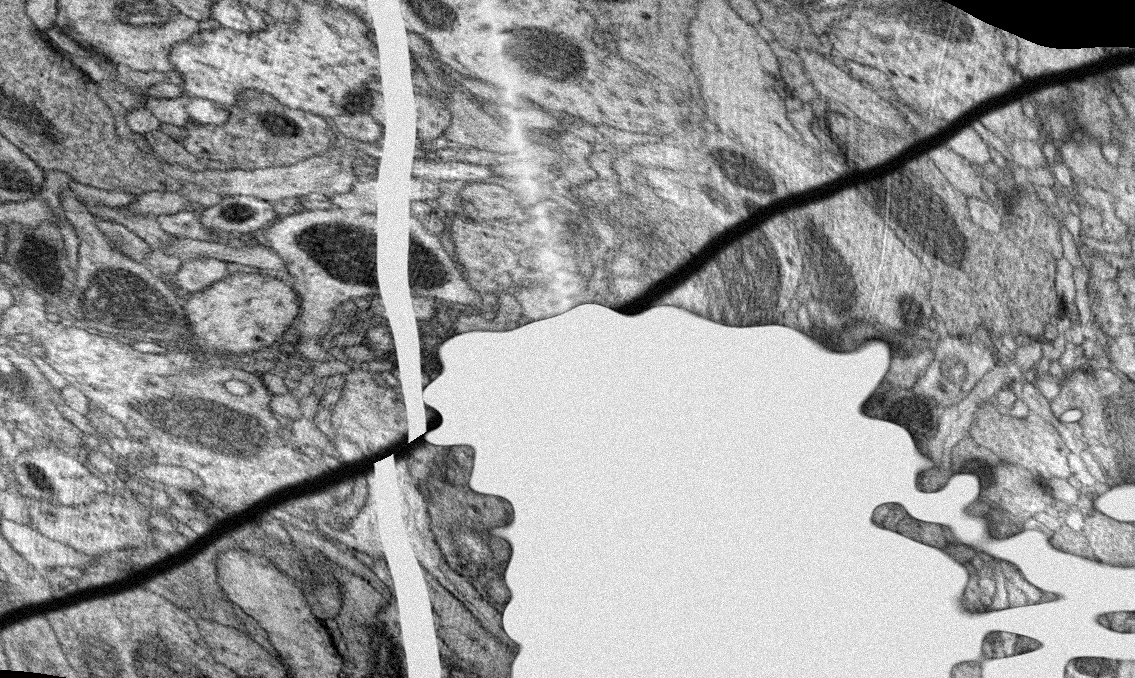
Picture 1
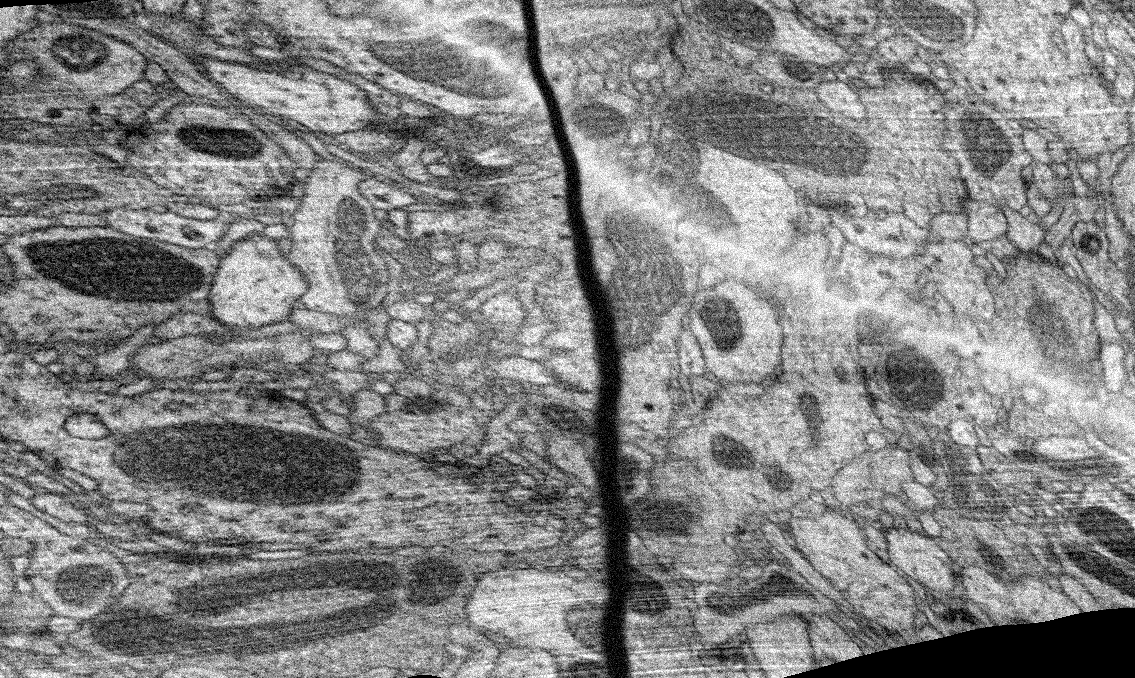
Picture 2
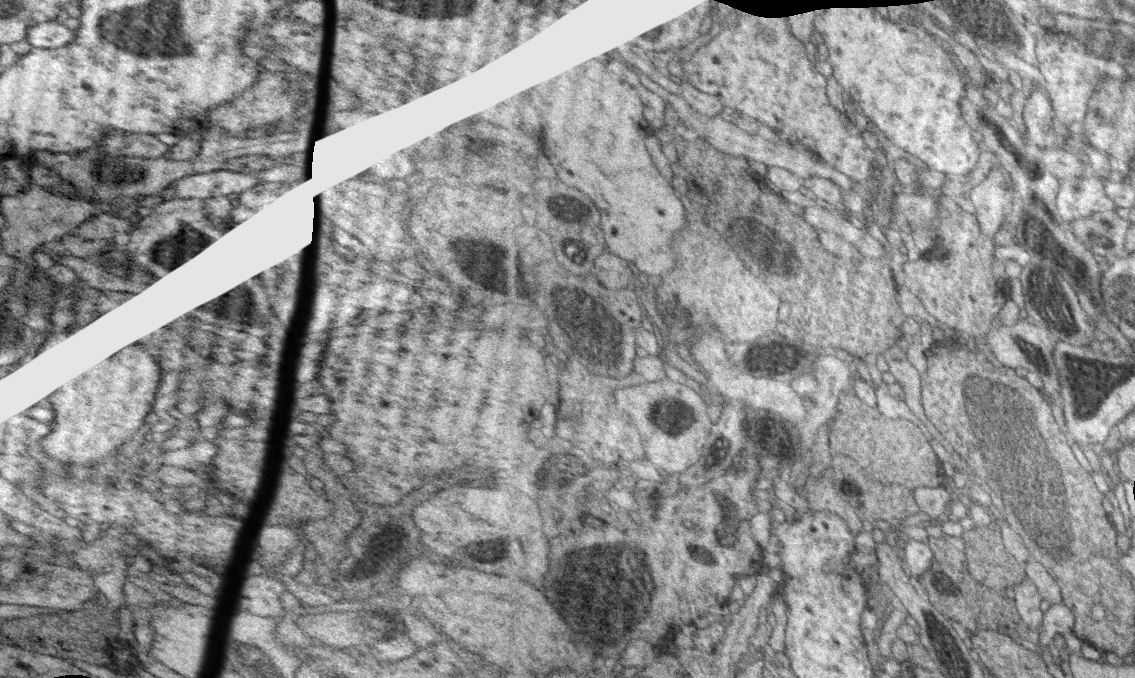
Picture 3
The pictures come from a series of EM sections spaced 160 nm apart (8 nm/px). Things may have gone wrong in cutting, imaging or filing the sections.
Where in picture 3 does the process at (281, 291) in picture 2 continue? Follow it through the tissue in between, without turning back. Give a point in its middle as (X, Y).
(97, 403)

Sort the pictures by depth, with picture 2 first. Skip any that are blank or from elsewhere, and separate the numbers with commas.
2, 1, 3

